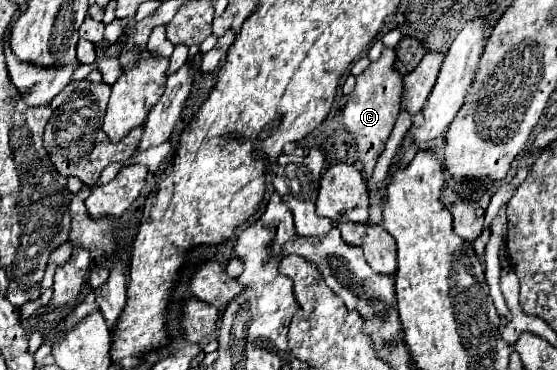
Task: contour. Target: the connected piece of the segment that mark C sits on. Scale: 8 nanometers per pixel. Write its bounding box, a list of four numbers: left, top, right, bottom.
[342,47,404,177]

